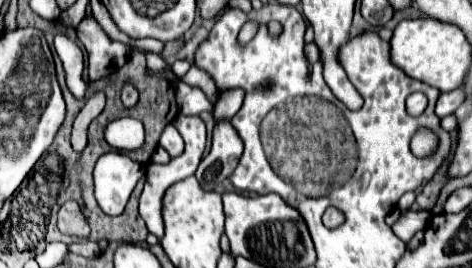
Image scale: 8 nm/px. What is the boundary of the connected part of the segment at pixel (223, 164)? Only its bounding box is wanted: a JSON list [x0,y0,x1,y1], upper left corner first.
[195,121,243,191]

